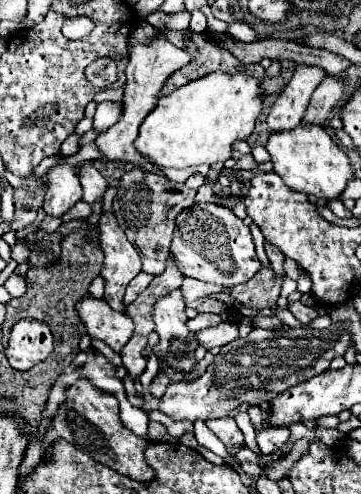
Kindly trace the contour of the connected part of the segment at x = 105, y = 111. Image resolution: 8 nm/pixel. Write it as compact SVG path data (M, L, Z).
M112 101L100 103L98 109L96 109L96 115L94 115L94 129L98 133L110 129L120 119L120 113L122 113L122 105L120 103L112 103Z

